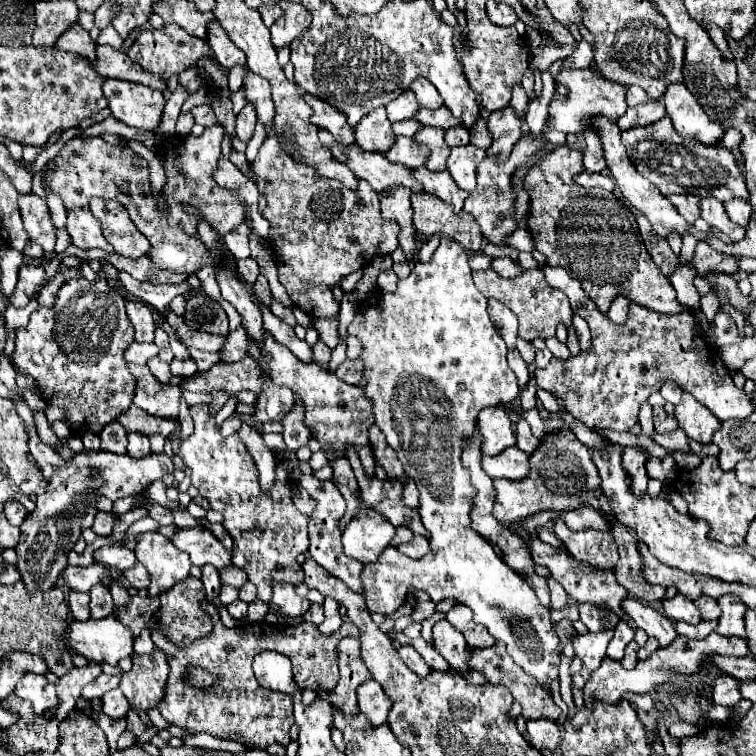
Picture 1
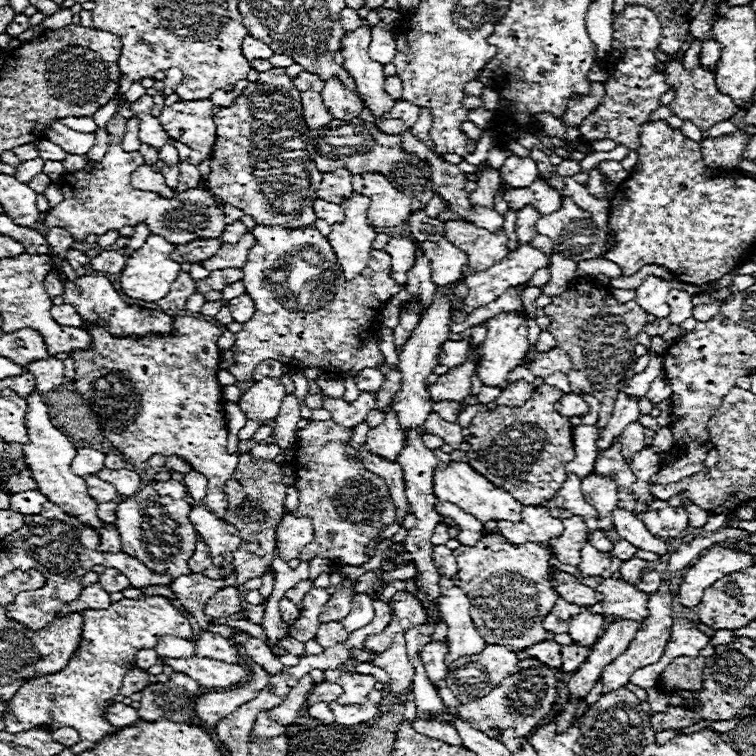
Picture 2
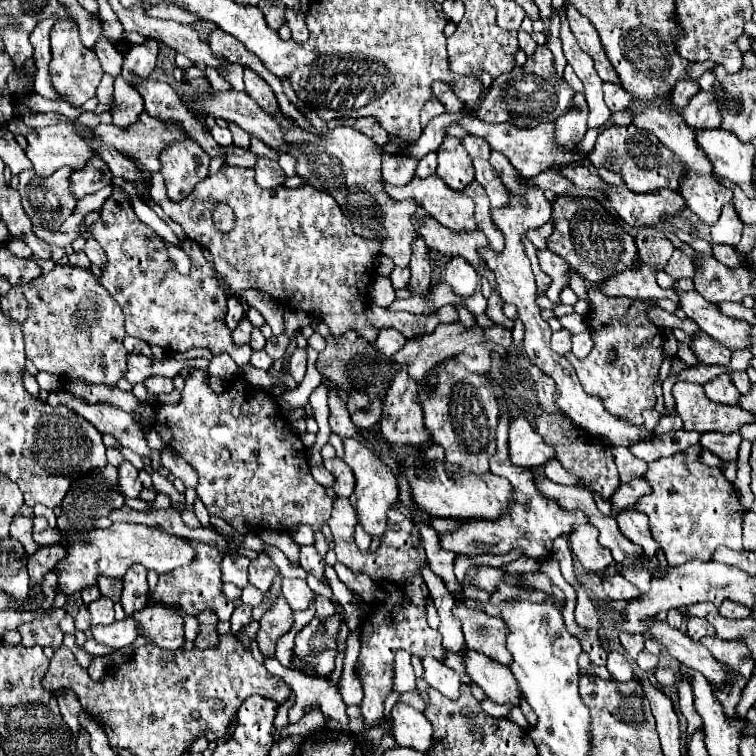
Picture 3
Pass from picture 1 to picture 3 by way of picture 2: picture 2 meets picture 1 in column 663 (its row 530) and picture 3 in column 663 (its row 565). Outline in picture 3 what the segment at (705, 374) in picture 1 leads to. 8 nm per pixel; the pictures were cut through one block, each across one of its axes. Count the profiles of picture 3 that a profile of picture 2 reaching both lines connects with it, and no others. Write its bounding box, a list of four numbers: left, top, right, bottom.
[566,286,666,426]

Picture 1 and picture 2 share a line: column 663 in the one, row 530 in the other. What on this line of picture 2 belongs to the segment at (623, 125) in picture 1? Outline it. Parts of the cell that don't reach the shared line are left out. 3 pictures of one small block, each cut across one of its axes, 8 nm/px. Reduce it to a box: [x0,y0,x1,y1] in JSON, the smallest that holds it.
[100,524,120,552]

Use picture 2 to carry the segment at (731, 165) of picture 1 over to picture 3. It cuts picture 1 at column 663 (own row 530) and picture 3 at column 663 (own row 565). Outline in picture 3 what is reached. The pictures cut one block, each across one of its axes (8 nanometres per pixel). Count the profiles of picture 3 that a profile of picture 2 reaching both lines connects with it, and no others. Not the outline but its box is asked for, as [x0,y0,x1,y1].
[590,126,684,192]

